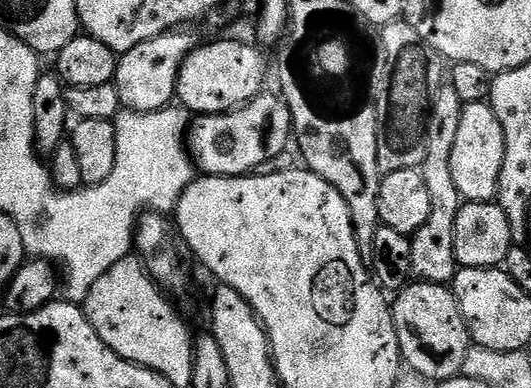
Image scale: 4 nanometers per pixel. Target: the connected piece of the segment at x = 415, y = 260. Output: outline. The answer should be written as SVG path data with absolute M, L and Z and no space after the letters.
M448 83L436 86L425 122L425 160L419 168L427 183L427 192L431 195L431 213L427 223L411 237L412 276L417 281L429 281L433 285L448 286L457 275L459 268L455 255L453 232L457 212L461 210L463 199L451 179L451 147L455 147L455 131L459 127L459 115L463 102L455 95L455 87Z

